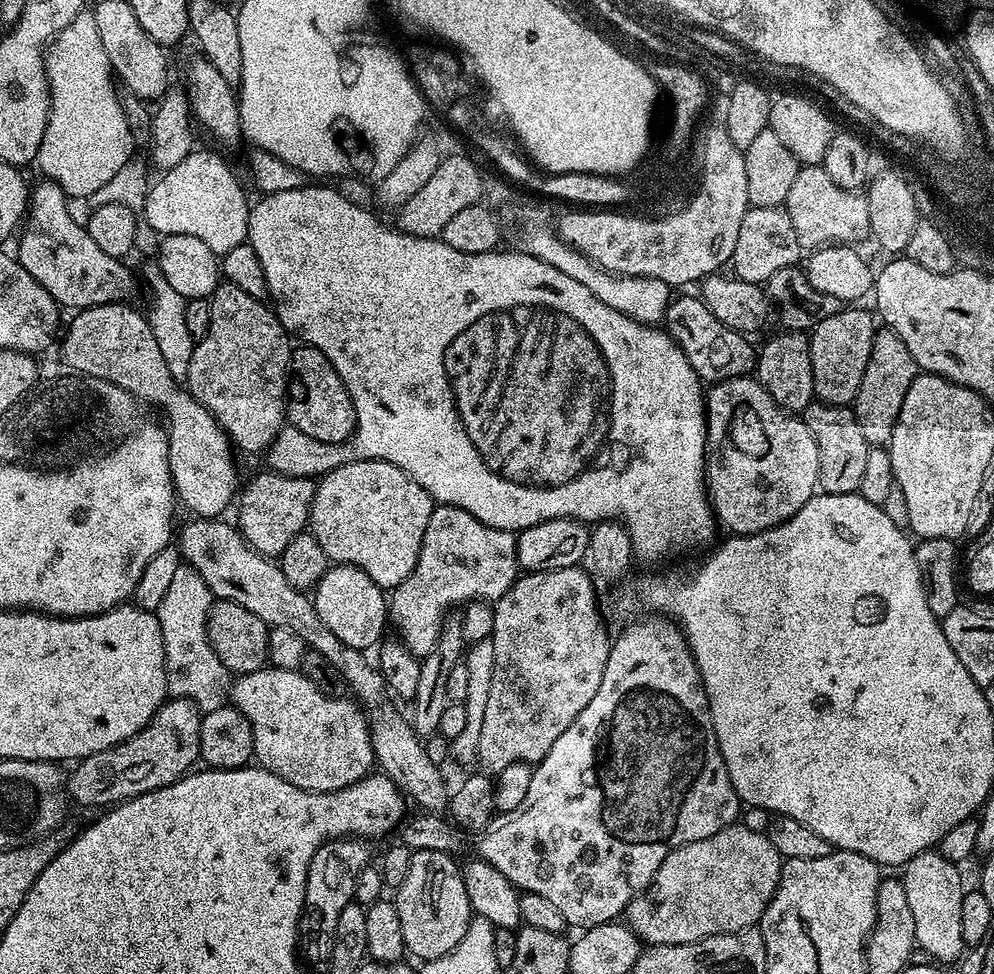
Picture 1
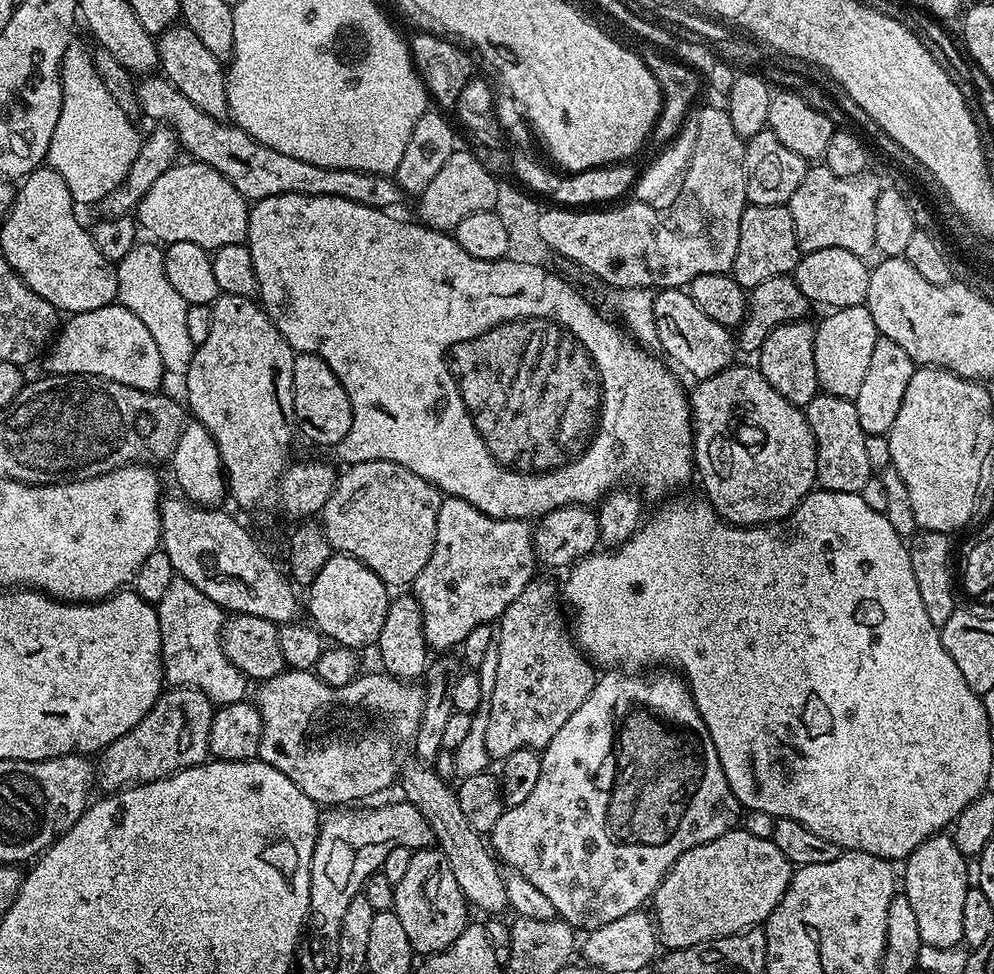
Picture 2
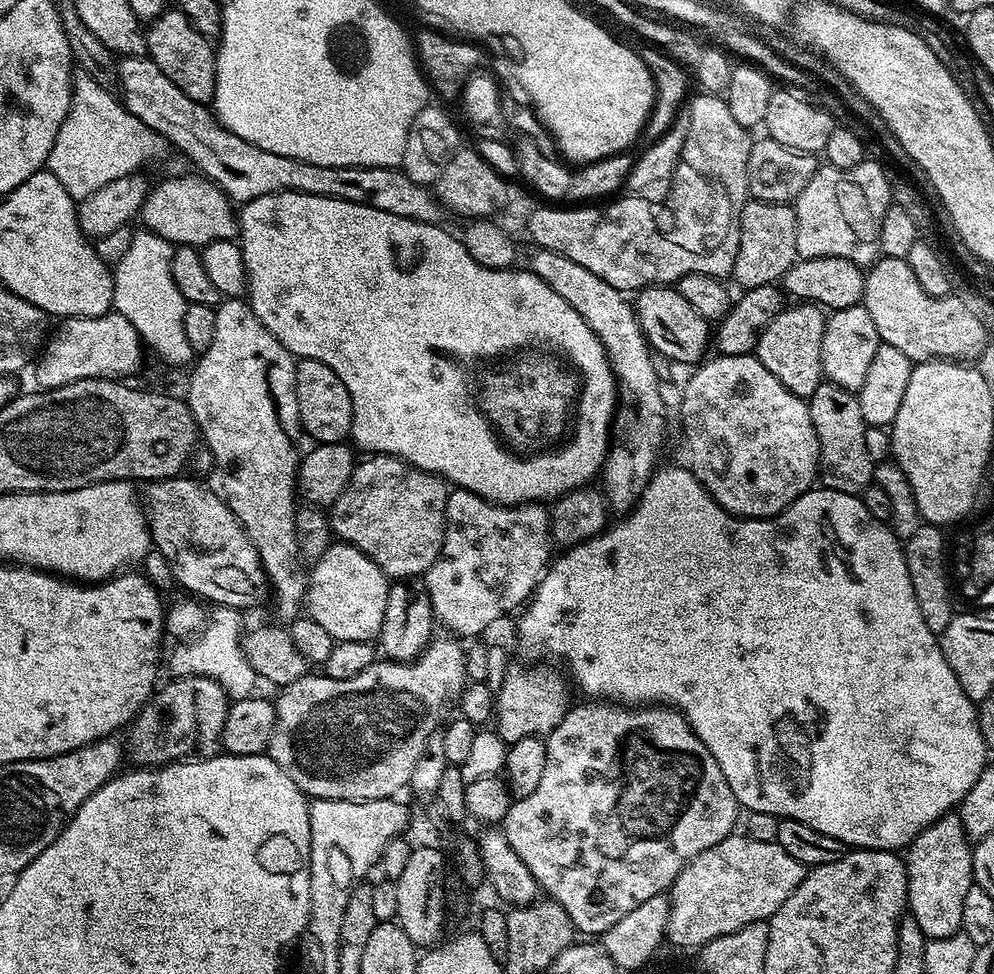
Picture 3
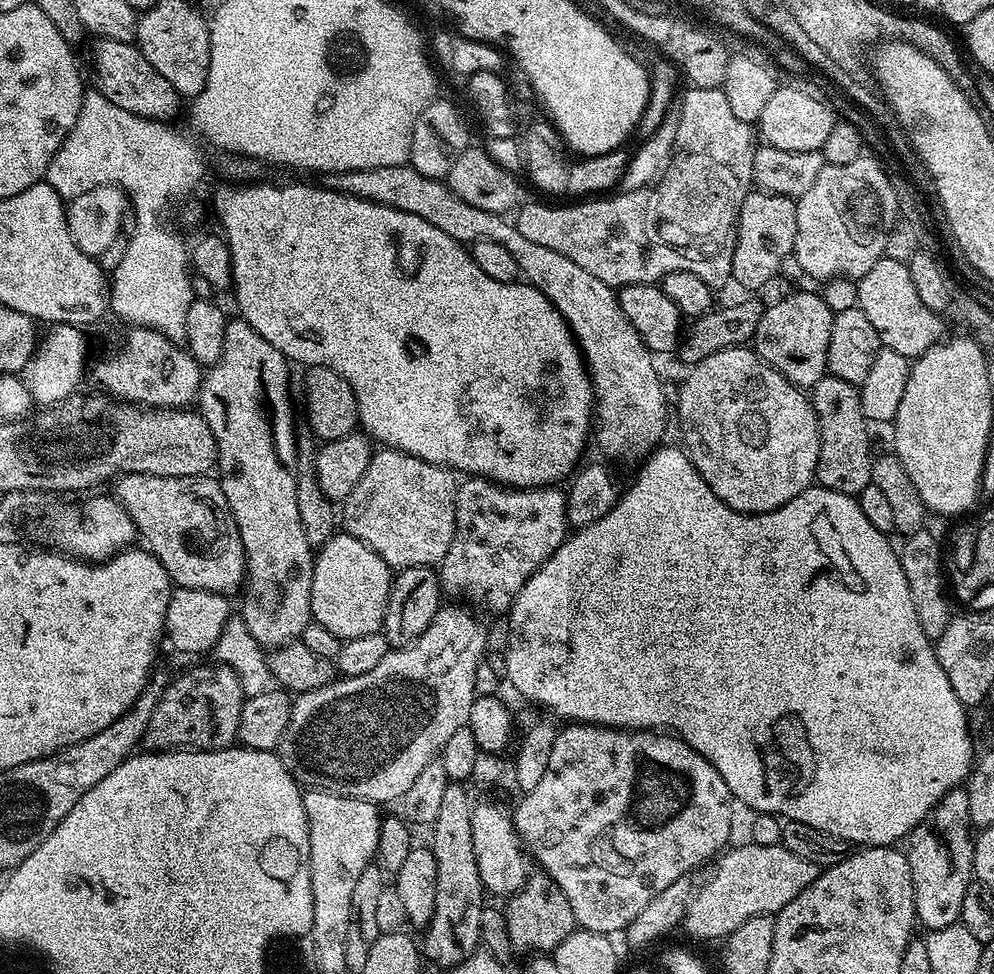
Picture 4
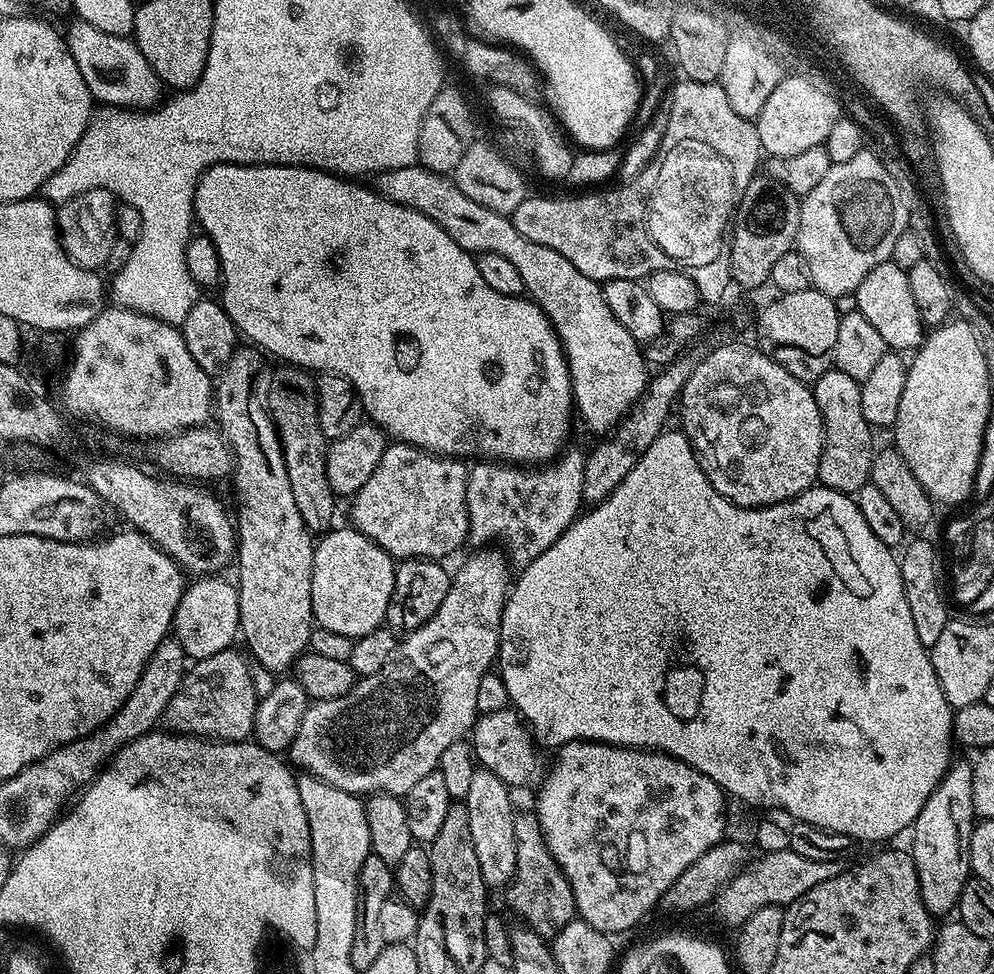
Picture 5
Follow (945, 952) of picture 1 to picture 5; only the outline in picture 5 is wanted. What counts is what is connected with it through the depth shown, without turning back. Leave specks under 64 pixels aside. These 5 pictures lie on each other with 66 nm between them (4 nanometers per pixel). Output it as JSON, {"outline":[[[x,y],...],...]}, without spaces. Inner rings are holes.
{"outline":[[[953,762],[930,798],[926,798],[926,806],[922,806],[910,829],[910,855],[918,874],[922,902],[933,917],[940,918],[948,911],[951,913],[960,901],[962,886],[966,886],[972,871],[970,838],[977,823],[972,793],[972,764]]]}

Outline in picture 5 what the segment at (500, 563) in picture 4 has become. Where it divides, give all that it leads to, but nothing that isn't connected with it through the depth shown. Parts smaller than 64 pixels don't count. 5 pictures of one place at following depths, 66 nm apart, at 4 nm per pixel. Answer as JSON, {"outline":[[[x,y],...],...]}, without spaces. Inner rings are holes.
{"outline":[[[571,448],[543,466],[473,463],[468,469],[466,482],[467,543],[476,544],[472,546],[488,546],[493,542],[508,544],[506,555],[520,570],[534,562],[542,550],[550,550],[550,546],[554,546],[554,542],[558,542],[558,538],[562,538],[564,531],[581,515],[584,504],[582,486],[586,456],[583,451],[580,453]]]}

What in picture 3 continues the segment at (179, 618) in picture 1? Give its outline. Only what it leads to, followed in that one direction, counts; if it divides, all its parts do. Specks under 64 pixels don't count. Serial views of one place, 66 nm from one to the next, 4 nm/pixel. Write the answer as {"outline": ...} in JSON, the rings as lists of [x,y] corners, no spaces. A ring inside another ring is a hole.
{"outline":[[[224,605],[213,607],[210,612],[210,621],[206,627],[195,638],[176,644],[177,647],[171,652],[168,660],[172,672],[170,674],[177,679],[190,676],[204,676],[211,680],[216,680],[224,688],[224,692],[227,693],[231,701],[252,696],[257,689],[255,686],[256,684],[258,685],[258,677],[253,667],[250,666],[243,648],[243,637],[246,630],[246,627],[244,628],[244,616],[245,613],[238,608],[226,607]]]}

